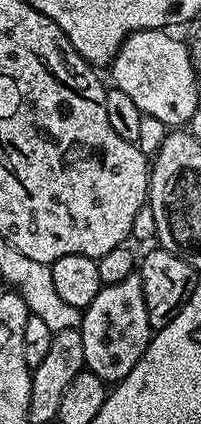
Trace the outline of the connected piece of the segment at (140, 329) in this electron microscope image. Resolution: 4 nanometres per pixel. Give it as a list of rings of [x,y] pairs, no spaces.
[[[134,273],[131,276],[125,276],[119,283],[102,286],[99,295],[82,312],[79,330],[83,339],[84,366],[88,369],[88,372],[99,375],[101,381],[106,383],[122,381],[129,375],[130,371],[134,369],[135,363],[144,355],[153,334],[150,319],[147,315],[146,300],[143,297],[140,274]]]

